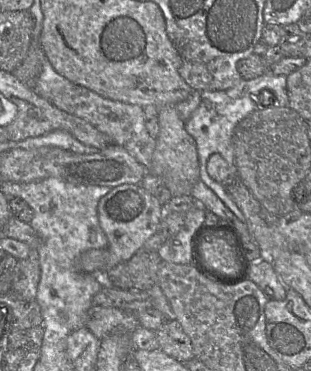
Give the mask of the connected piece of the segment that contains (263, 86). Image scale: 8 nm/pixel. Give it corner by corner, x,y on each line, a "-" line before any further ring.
268,70
263,75
246,80
242,79
236,86
221,91
202,91
201,102
190,119
185,122
186,131
195,139
198,148
198,158
200,164
200,180
202,180
224,204
238,217
246,223
246,218
236,205
228,191
208,172
207,165
210,157
218,153
228,163
230,173
238,176
235,152
232,143
232,136
236,125
250,113
262,110
266,107
274,106
289,107
287,91
287,76
274,75

